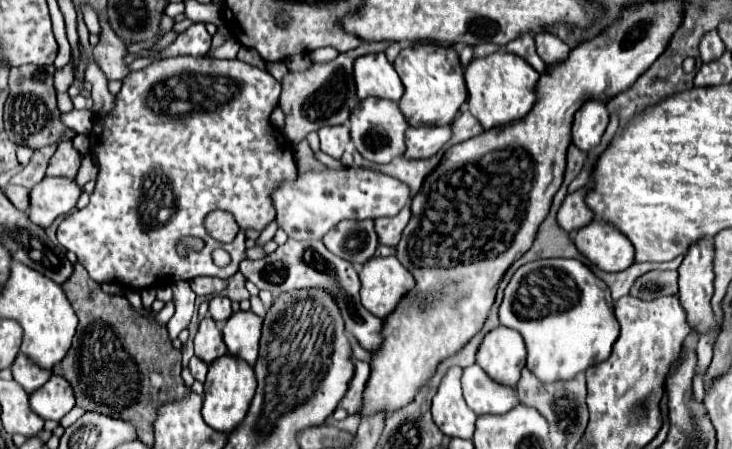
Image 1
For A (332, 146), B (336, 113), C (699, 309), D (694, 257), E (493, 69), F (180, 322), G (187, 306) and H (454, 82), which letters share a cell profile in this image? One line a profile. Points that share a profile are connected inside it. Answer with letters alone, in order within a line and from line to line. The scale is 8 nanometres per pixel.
A
B
C D
E
F G
H

